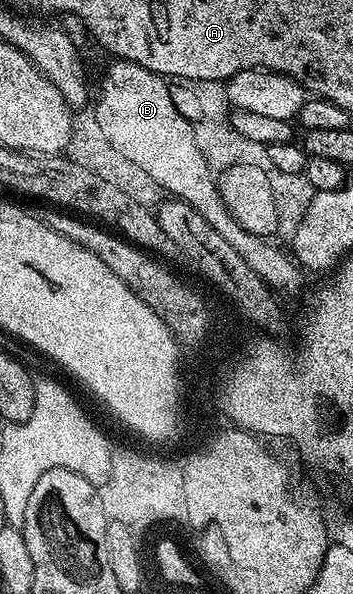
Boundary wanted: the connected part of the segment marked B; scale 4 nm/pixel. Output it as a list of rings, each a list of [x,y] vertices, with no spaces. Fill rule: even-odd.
[[[117,58],[110,62],[111,64],[108,66],[101,82],[99,96],[95,104],[95,113],[93,113],[93,119],[108,143],[115,151],[144,170],[156,187],[160,189],[163,187],[169,192],[168,195],[189,203],[214,228],[219,236],[223,236],[223,239],[241,255],[246,264],[271,289],[278,293],[281,291],[287,294],[299,291],[302,271],[296,261],[286,251],[283,253],[277,247],[271,245],[268,239],[249,234],[236,222],[225,206],[222,191],[219,186],[216,186],[213,178],[215,176],[214,171],[208,166],[197,146],[194,123],[185,119],[181,112],[178,112],[173,99],[171,99],[170,83],[164,77],[157,75],[155,71],[146,70],[145,67],[137,65],[132,60]]]

